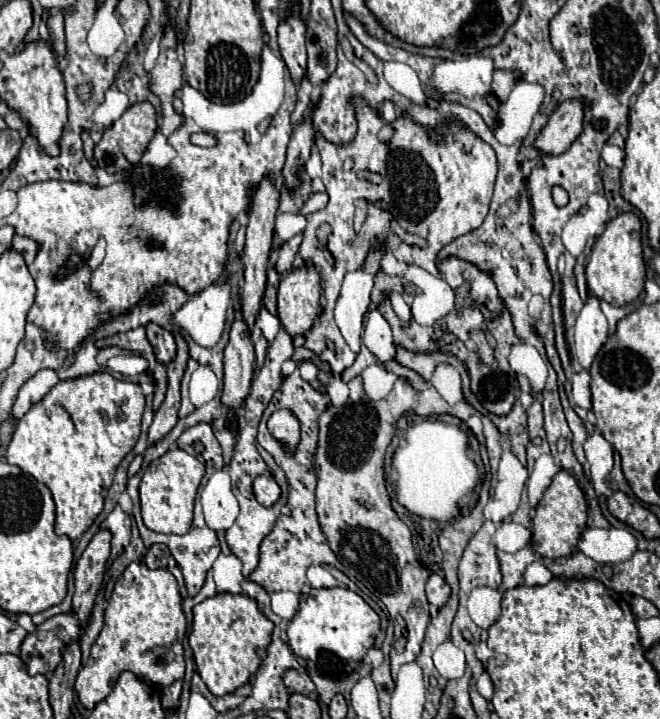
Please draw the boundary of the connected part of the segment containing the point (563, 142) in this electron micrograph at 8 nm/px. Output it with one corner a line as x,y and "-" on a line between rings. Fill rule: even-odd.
565,100
549,116
547,124
539,130
533,148
541,154
563,154
571,148
571,142
581,134
583,106
579,100

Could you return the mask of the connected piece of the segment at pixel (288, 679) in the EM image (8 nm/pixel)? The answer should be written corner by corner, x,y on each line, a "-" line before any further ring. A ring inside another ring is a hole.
287,670
283,680
285,680
285,686
289,688
289,692
299,692
299,694
305,694
305,696
315,692
315,684
305,672
301,674
297,670

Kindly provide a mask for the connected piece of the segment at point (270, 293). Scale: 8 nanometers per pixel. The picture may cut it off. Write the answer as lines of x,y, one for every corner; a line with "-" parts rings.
267,284
267,288
265,288
263,306
265,306
271,314
277,314
277,290
275,290
275,286
271,286
271,284

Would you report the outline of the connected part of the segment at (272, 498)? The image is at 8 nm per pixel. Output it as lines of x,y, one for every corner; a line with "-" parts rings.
263,474
263,476
255,478
253,492
255,492
257,502
263,506
273,506
281,494
281,490
279,490
279,486
271,474

